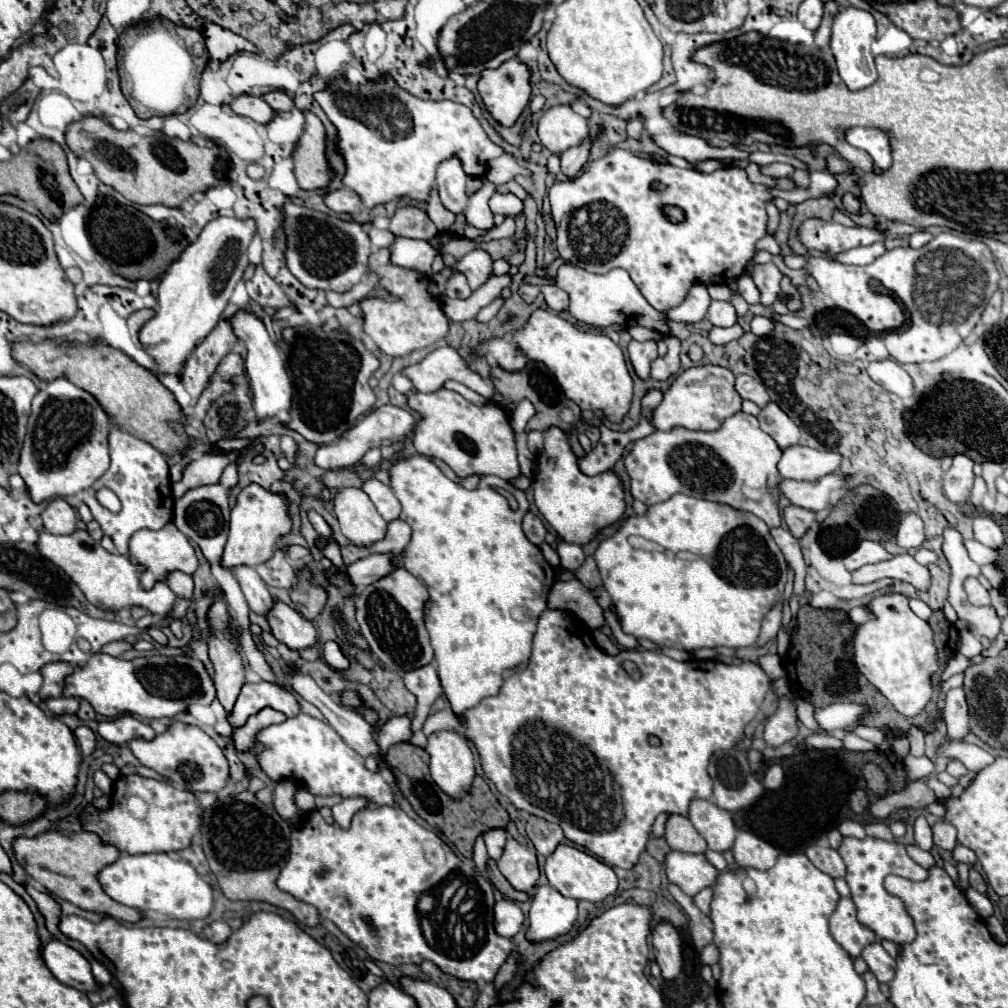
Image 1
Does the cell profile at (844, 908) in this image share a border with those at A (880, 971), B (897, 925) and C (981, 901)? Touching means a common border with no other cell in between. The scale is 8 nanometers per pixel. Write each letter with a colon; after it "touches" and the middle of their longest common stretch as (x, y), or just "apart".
A: touches (866, 945)
B: touches (861, 922)
C: apart

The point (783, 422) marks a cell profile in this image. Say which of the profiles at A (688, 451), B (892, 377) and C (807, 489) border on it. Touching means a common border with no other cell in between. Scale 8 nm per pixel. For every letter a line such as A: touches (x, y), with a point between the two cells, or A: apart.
A: touches (768, 434)
B: apart
C: apart

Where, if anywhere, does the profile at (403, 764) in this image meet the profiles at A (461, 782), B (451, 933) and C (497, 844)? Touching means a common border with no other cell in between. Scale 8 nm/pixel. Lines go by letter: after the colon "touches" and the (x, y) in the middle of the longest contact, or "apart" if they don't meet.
A: touches (439, 786)
B: touches (450, 845)
C: touches (494, 828)

